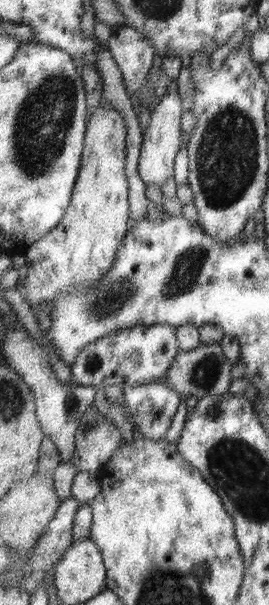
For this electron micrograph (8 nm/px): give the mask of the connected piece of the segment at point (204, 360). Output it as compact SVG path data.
M203 343L200 347L190 351L180 350L180 354L176 356L176 362L172 362L172 369L168 370L168 375L163 380L174 391L179 391L185 397L200 400L206 396L229 393L228 389L232 383L230 377L232 367L221 343L212 343L212 345Z

